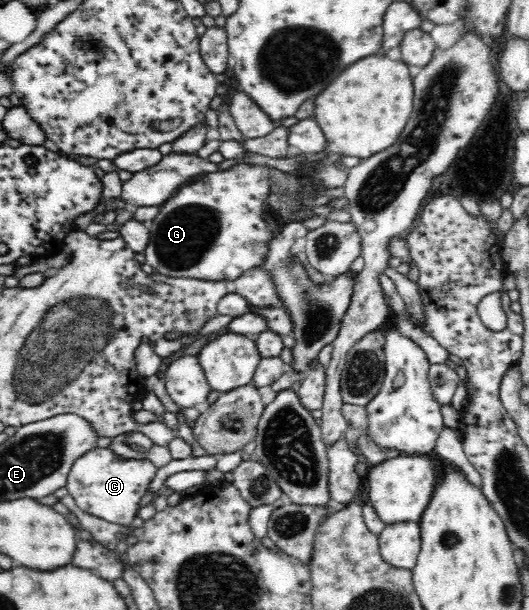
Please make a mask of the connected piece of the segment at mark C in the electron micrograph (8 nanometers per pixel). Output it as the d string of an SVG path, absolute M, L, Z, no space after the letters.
M97 447L76 459L70 469L66 489L86 513L126 528L139 522L140 501L150 491L156 473L158 468L149 460L125 458L114 453L110 447Z

